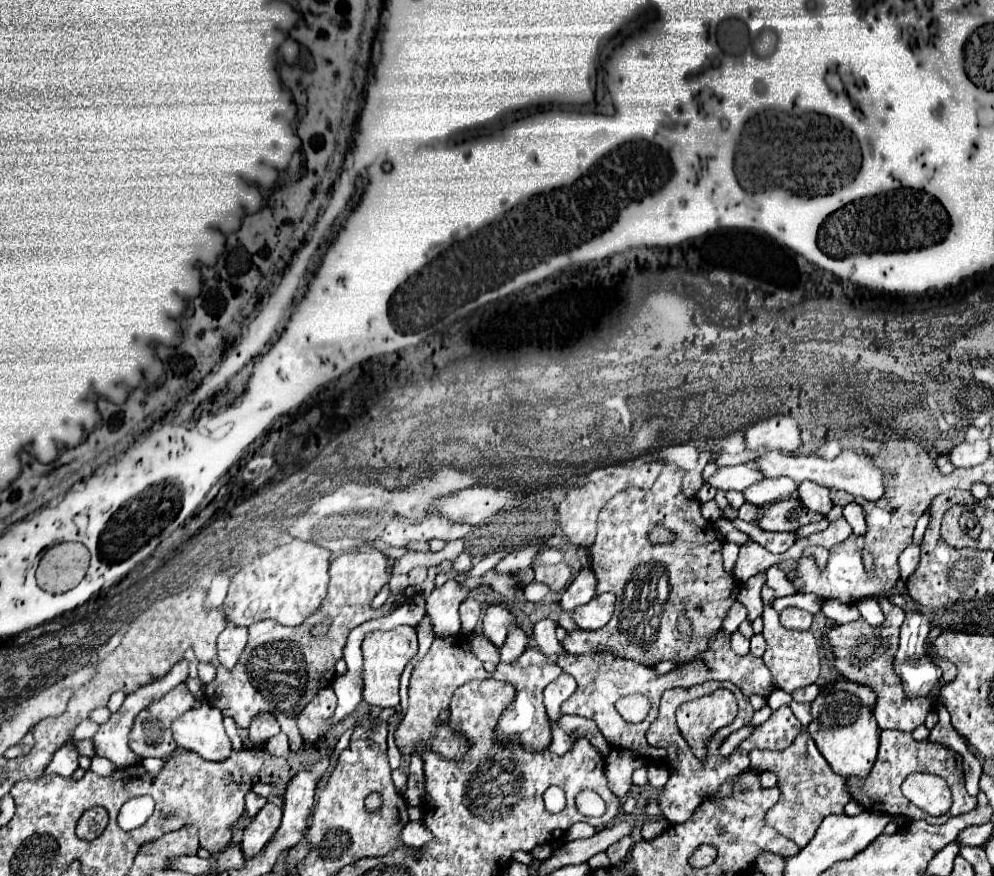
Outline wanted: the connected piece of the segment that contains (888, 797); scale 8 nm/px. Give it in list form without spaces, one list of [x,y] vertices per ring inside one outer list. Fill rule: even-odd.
[[[881,730],[879,754],[877,754],[877,762],[875,762],[871,774],[863,780],[861,778],[849,778],[847,786],[849,786],[853,800],[857,804],[861,804],[865,810],[885,812],[889,816],[907,816],[911,820],[925,820],[929,824],[941,824],[941,822],[947,822],[951,816],[959,816],[959,814],[965,814],[965,812],[971,812],[973,808],[977,808],[977,798],[969,796],[967,790],[965,790],[961,756],[955,750],[949,750],[945,746],[931,744],[929,740],[917,742],[917,740],[913,740],[911,734],[899,732],[899,730]],[[913,772],[935,774],[935,776],[941,776],[949,784],[949,790],[951,790],[951,796],[953,796],[953,806],[947,814],[937,816],[937,818],[935,816],[923,816],[923,812],[919,812],[917,806],[913,806],[909,800],[903,798],[901,782]]]

